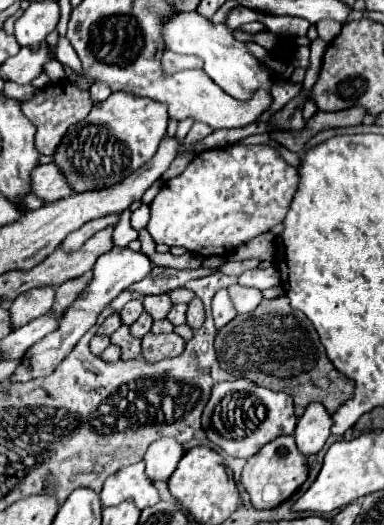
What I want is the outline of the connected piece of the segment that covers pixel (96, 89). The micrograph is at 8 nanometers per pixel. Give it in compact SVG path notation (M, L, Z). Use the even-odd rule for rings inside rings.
M96 81L96 83L90 87L90 93L92 93L92 99L94 99L96 103L100 103L100 101L104 101L112 91L110 91L110 87L108 87L106 83Z

